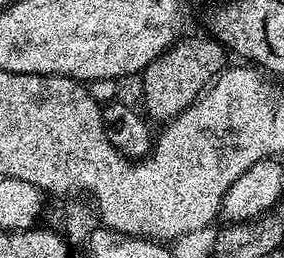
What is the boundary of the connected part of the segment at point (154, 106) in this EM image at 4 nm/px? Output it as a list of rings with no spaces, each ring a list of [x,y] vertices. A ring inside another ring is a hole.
[[[184,37],[141,71],[144,106],[142,106],[142,109],[148,119],[154,120],[156,118],[159,124],[170,122],[182,110],[189,109],[197,101],[199,95],[223,73],[225,69],[225,61],[223,62],[224,47],[220,46],[214,37],[206,37]]]

